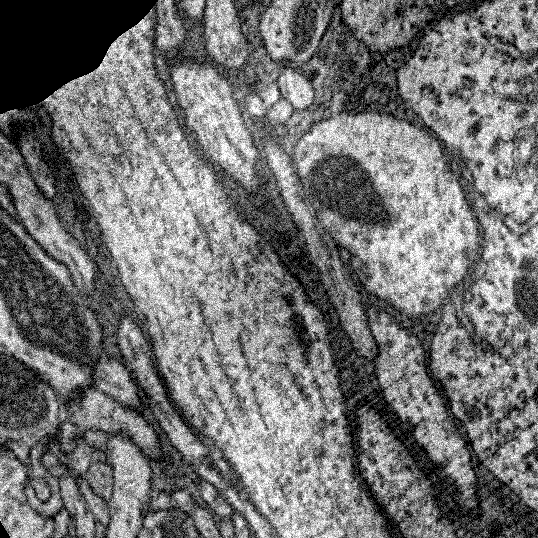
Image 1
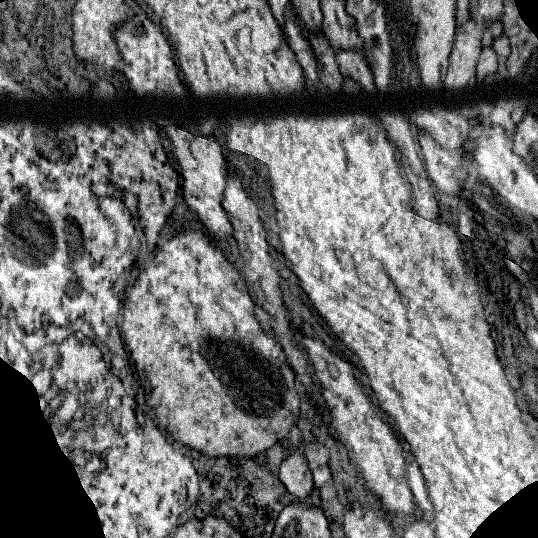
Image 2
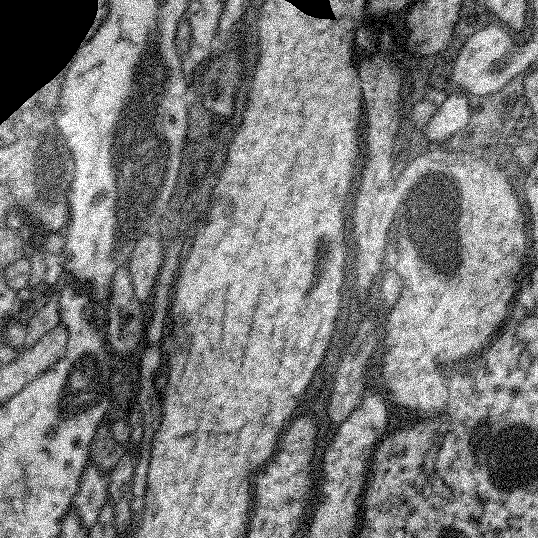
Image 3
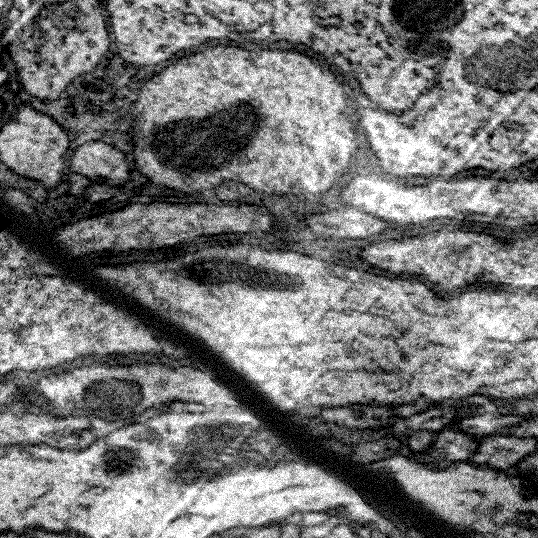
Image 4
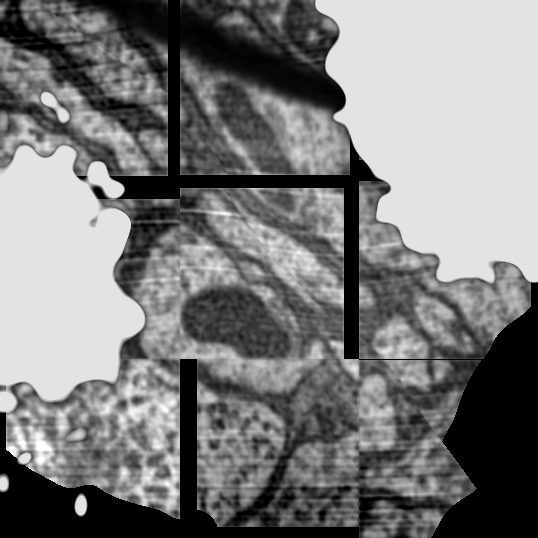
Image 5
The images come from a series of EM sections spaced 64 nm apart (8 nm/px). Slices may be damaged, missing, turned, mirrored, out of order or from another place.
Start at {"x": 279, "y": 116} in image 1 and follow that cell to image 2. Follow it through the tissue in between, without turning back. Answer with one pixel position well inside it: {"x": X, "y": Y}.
{"x": 317, "y": 454}

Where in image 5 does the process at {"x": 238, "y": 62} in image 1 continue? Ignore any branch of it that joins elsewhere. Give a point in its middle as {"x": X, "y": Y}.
{"x": 401, "y": 351}

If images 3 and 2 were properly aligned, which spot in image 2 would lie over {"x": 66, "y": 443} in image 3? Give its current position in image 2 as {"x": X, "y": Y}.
{"x": 384, "y": 35}

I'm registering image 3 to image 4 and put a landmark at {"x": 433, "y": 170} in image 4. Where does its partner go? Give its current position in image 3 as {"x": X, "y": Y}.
{"x": 369, "y": 485}

